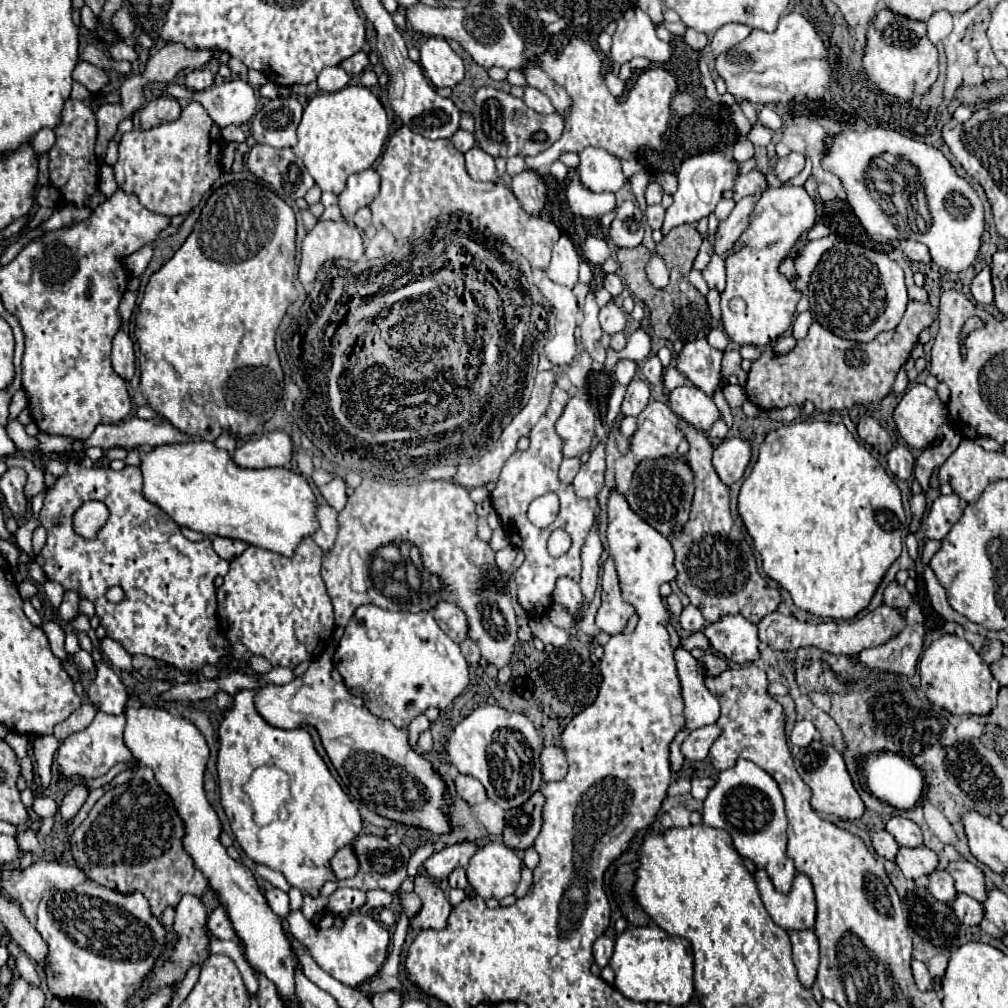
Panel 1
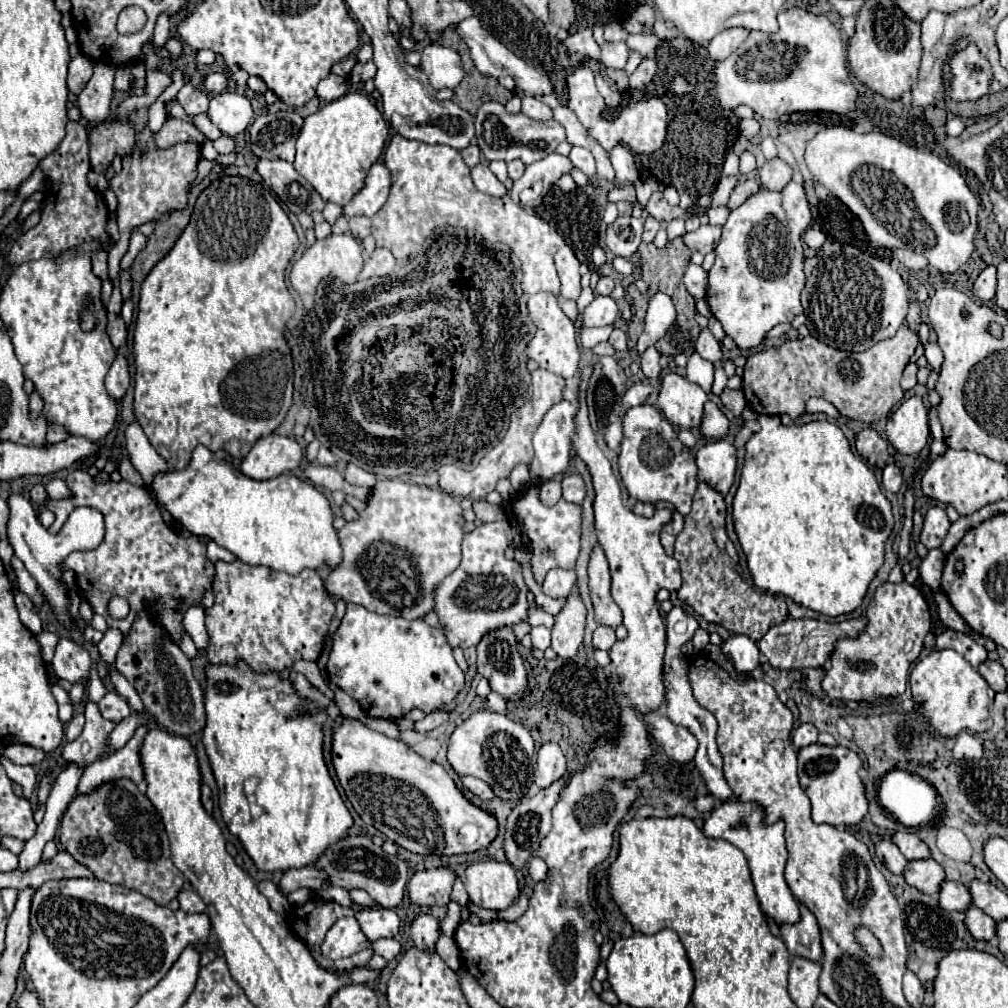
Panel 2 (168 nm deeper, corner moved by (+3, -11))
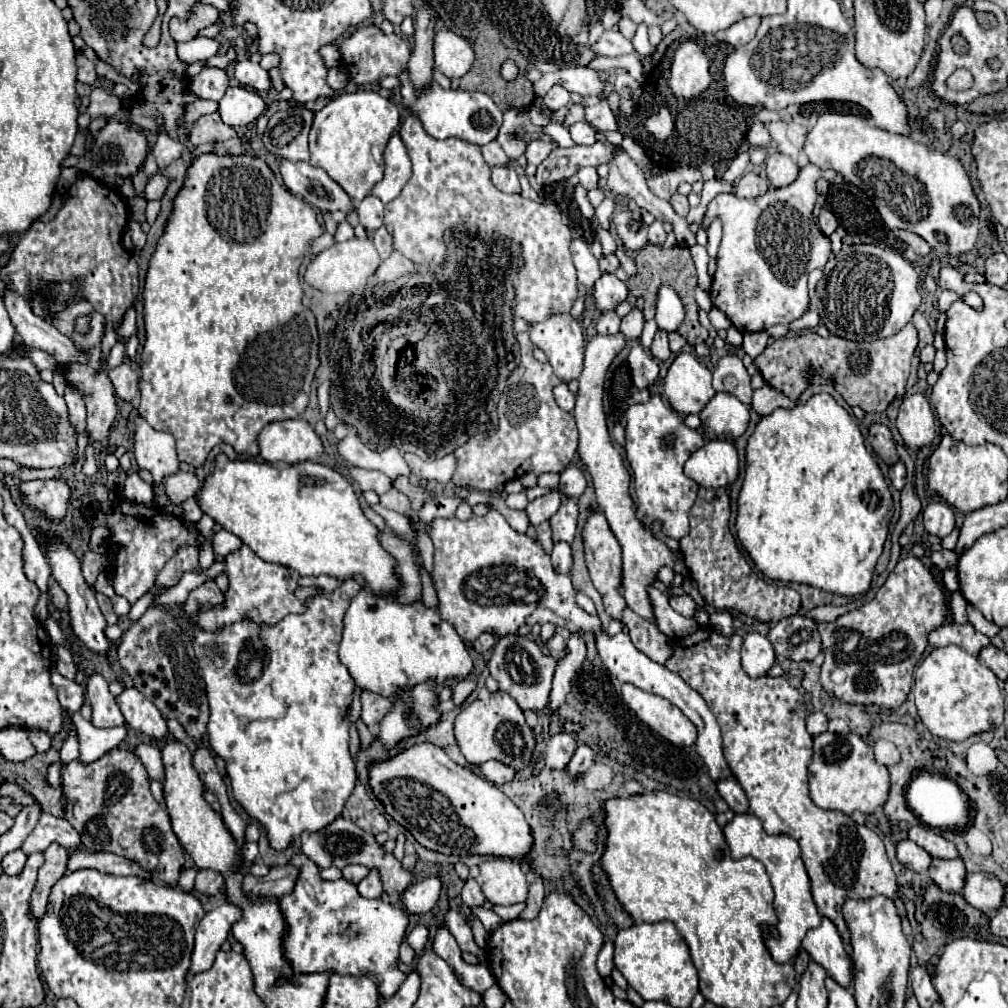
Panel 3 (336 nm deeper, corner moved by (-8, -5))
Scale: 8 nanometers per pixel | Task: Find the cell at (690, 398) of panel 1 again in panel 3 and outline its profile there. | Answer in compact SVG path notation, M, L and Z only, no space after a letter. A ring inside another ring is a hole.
M678 353L664 379L664 397L668 403L682 415L700 413L714 395L710 369L692 353Z

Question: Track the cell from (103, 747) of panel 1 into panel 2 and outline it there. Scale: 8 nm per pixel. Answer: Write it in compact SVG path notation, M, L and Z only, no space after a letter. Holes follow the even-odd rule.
M87 701L85 717L87 717L87 723L83 727L83 733L73 743L65 743L61 751L67 763L83 765L83 769L113 753L109 749L107 737L111 735L111 729L115 729L115 723L103 719L97 709L97 703L93 701Z

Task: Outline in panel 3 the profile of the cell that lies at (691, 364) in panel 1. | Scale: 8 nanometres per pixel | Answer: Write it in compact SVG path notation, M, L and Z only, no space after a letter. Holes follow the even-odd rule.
M719 392L700 411L700 421L708 441L734 441L748 427L748 405L729 393Z

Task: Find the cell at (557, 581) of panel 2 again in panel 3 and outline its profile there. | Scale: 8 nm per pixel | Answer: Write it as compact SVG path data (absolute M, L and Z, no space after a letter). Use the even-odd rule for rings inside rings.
M554 543L552 549L552 565L558 573L570 573L572 569L572 551L568 543Z

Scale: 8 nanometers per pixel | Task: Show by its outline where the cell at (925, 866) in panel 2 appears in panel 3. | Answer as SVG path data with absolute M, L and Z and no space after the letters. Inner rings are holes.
M934 859L930 865L930 877L944 891L958 893L966 883L966 867L962 859Z

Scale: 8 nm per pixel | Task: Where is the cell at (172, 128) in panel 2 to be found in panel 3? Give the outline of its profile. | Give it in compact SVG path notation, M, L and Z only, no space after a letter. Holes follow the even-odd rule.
M218 113L202 115L200 119L194 121L192 133L190 133L190 143L194 147L198 145L212 145L212 143L222 143L232 137L236 137L238 131L226 123L222 123Z

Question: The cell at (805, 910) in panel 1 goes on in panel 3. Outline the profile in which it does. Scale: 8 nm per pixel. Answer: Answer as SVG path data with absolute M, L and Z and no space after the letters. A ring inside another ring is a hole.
M822 919L822 925L816 929L810 929L802 941L802 947L806 953L824 967L824 971L842 987L852 985L852 959L846 951L842 937L838 935L834 923L830 919Z

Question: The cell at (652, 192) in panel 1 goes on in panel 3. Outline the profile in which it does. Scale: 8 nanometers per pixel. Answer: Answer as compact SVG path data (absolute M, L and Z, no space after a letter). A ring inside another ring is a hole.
M676 193L676 195L672 197L672 201L670 201L670 203L672 203L672 207L674 207L674 211L676 211L678 215L682 215L682 217L686 217L686 215L688 215L690 205L688 205L688 199L686 199L684 195L678 195L678 193Z

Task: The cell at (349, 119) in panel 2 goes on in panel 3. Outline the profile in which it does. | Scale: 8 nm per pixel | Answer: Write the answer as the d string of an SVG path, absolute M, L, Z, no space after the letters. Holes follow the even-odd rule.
M340 93L314 115L310 131L310 165L324 169L354 199L354 203L360 203L384 177L384 161L380 159L380 153L384 153L398 123L398 107L380 93Z

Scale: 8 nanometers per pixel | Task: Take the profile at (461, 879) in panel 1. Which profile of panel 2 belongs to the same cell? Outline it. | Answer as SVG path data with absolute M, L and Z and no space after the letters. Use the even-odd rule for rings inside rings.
M457 879L457 881L453 883L453 891L451 891L451 901L459 903L461 907L465 907L465 905L469 903L469 897L467 897L467 891L465 891L465 885L463 885L463 881L461 881L461 879Z

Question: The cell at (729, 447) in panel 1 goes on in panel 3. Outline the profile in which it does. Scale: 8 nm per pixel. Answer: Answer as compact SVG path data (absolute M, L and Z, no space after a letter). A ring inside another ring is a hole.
M708 441L686 461L686 475L702 487L728 487L738 477L738 453L730 441Z

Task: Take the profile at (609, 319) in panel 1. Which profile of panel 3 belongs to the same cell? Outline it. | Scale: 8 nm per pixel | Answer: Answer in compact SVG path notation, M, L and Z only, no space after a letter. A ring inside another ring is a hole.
M602 273L594 285L594 299L600 311L612 311L628 295L626 283L620 281L614 273Z

